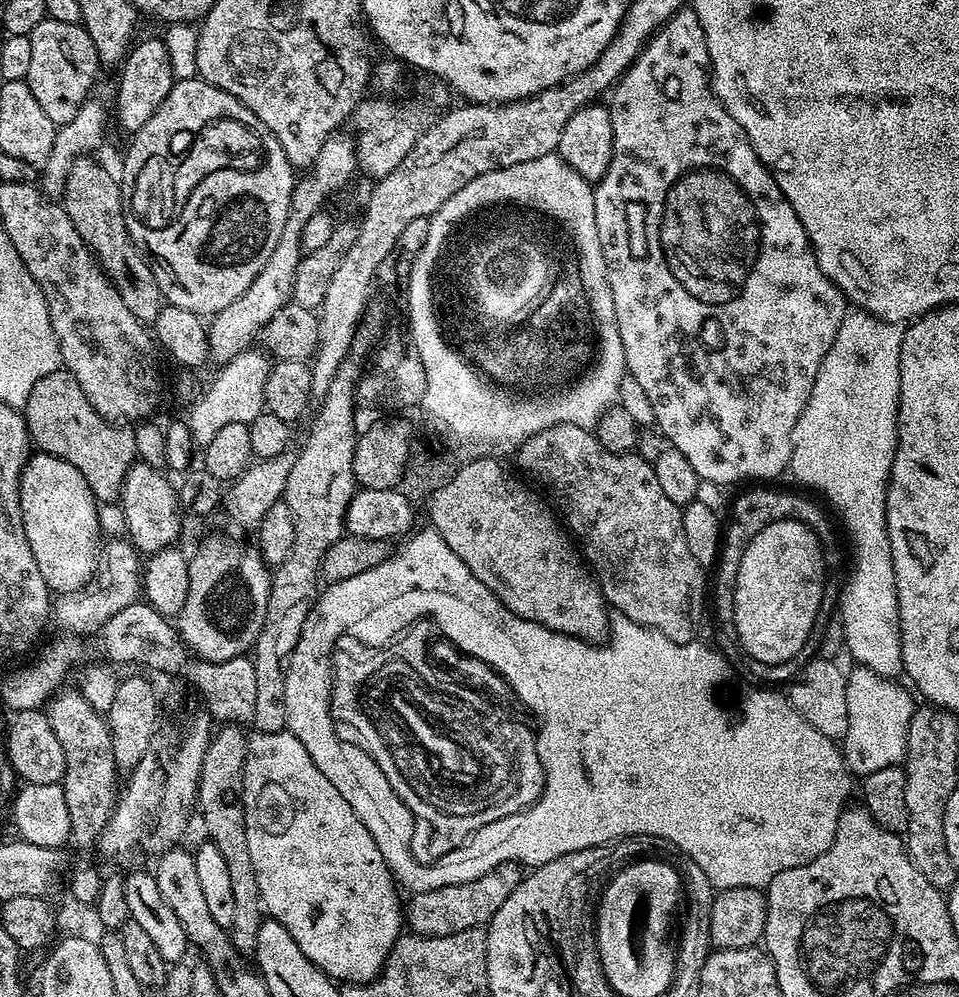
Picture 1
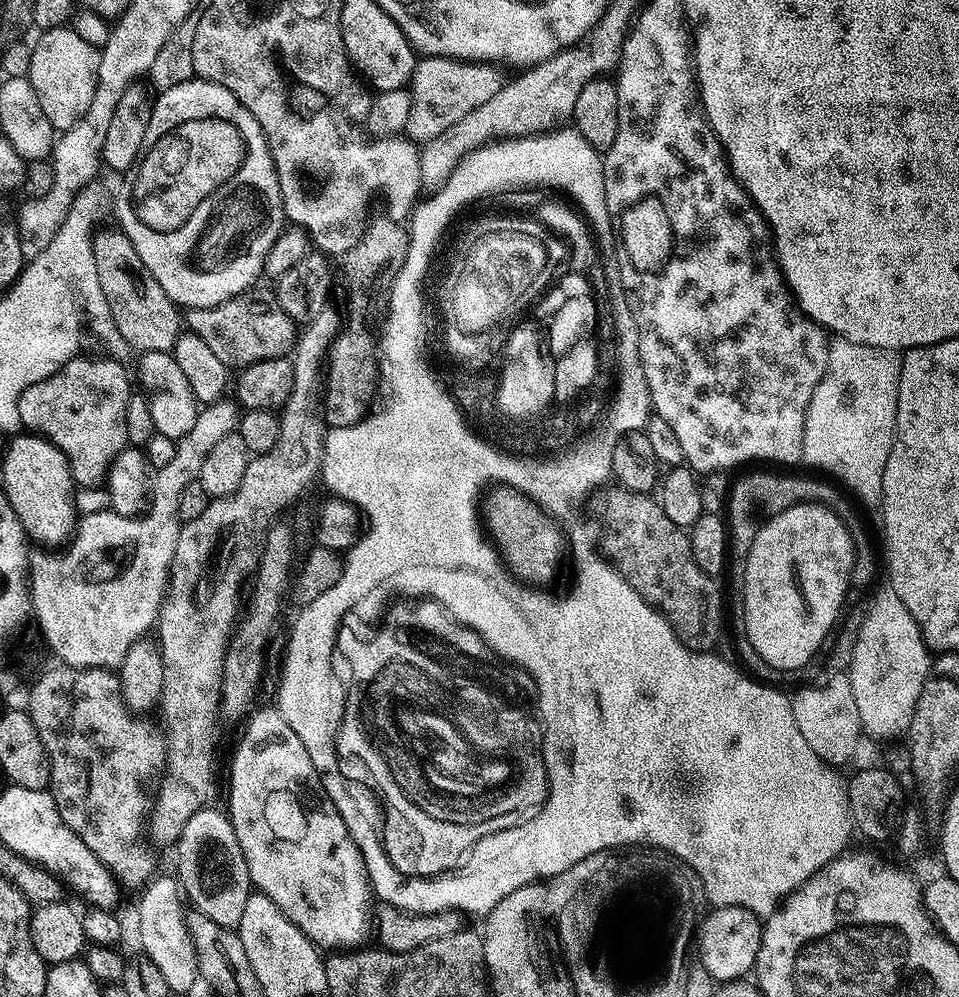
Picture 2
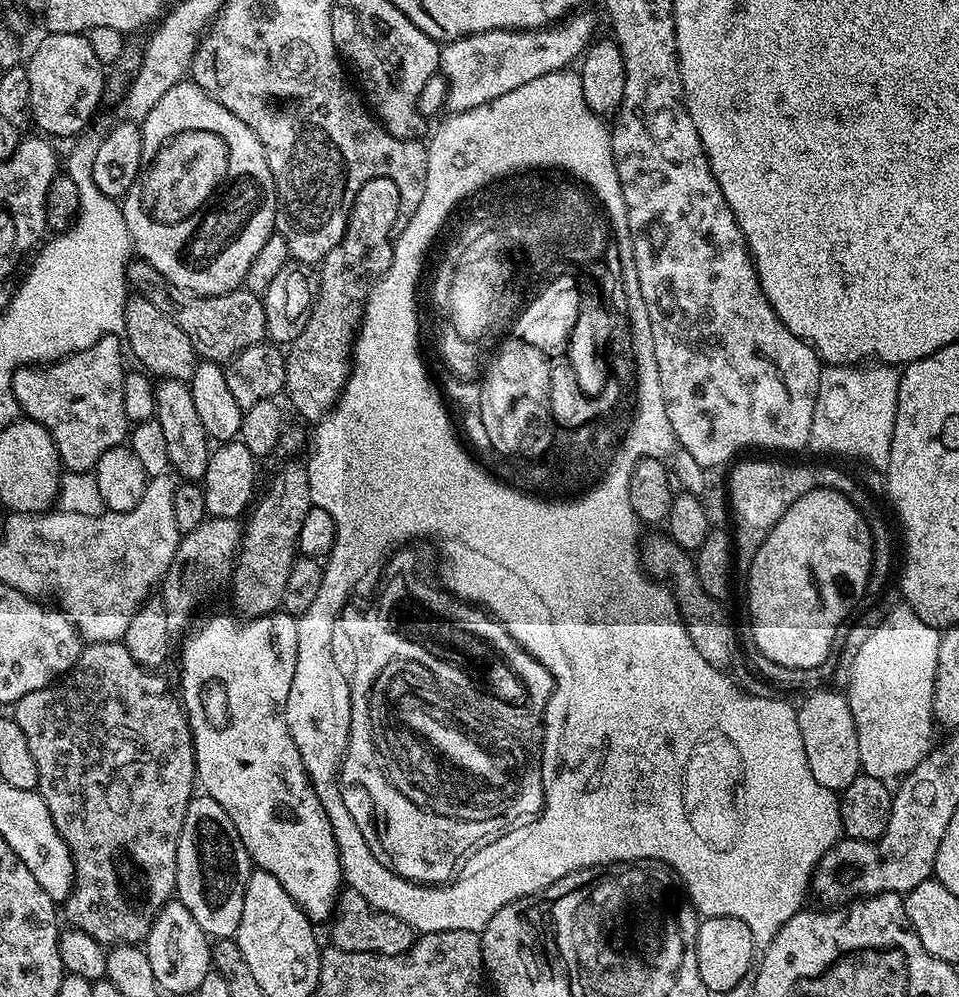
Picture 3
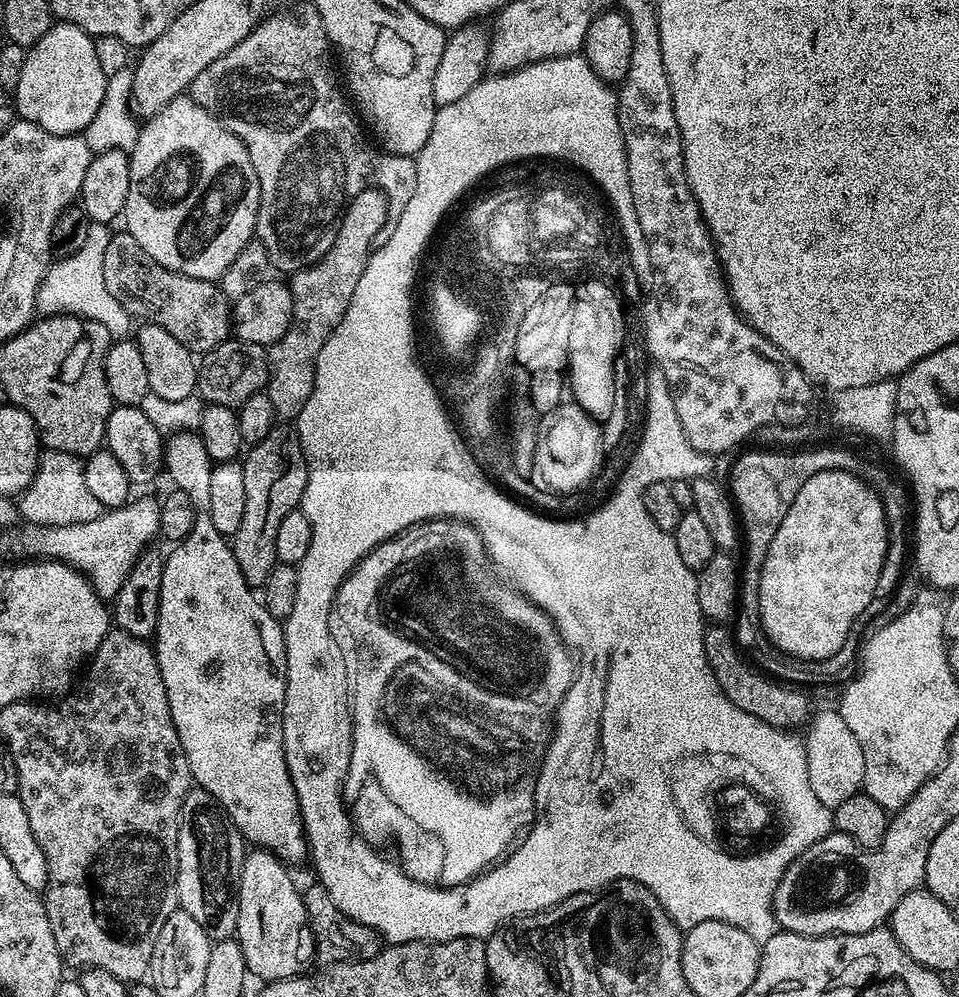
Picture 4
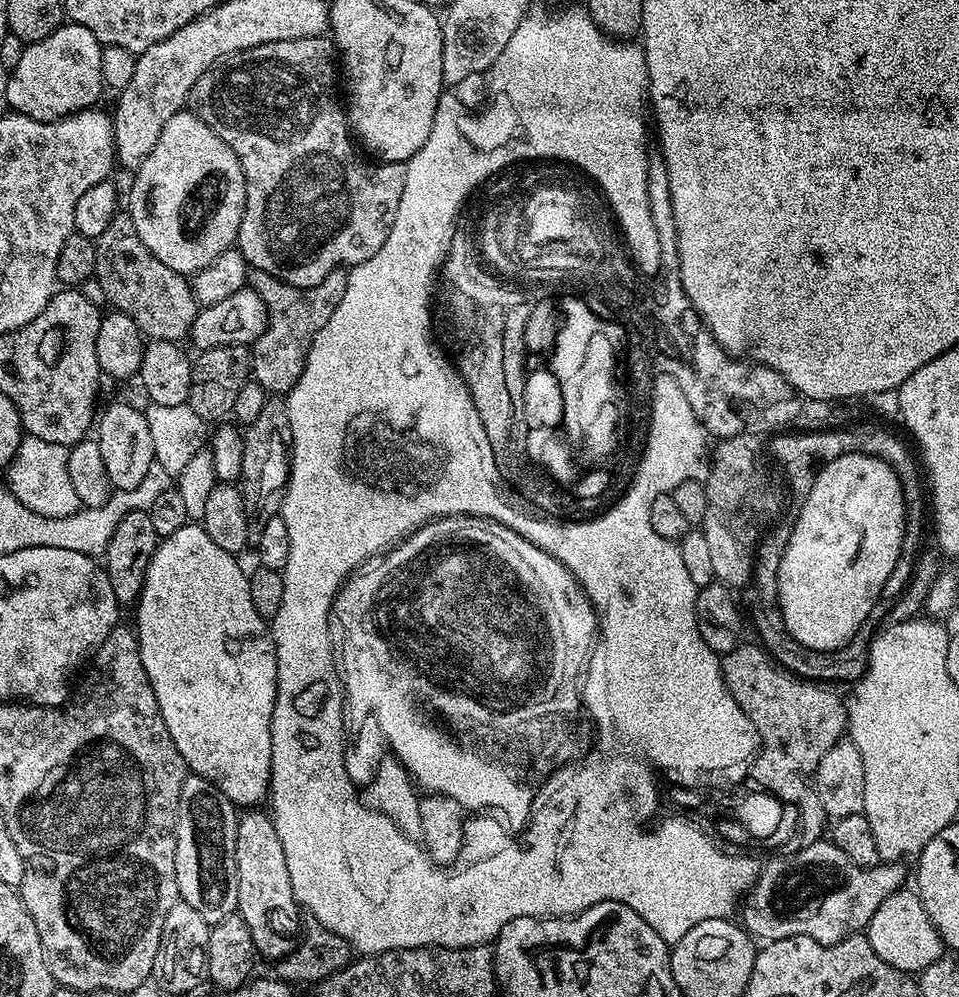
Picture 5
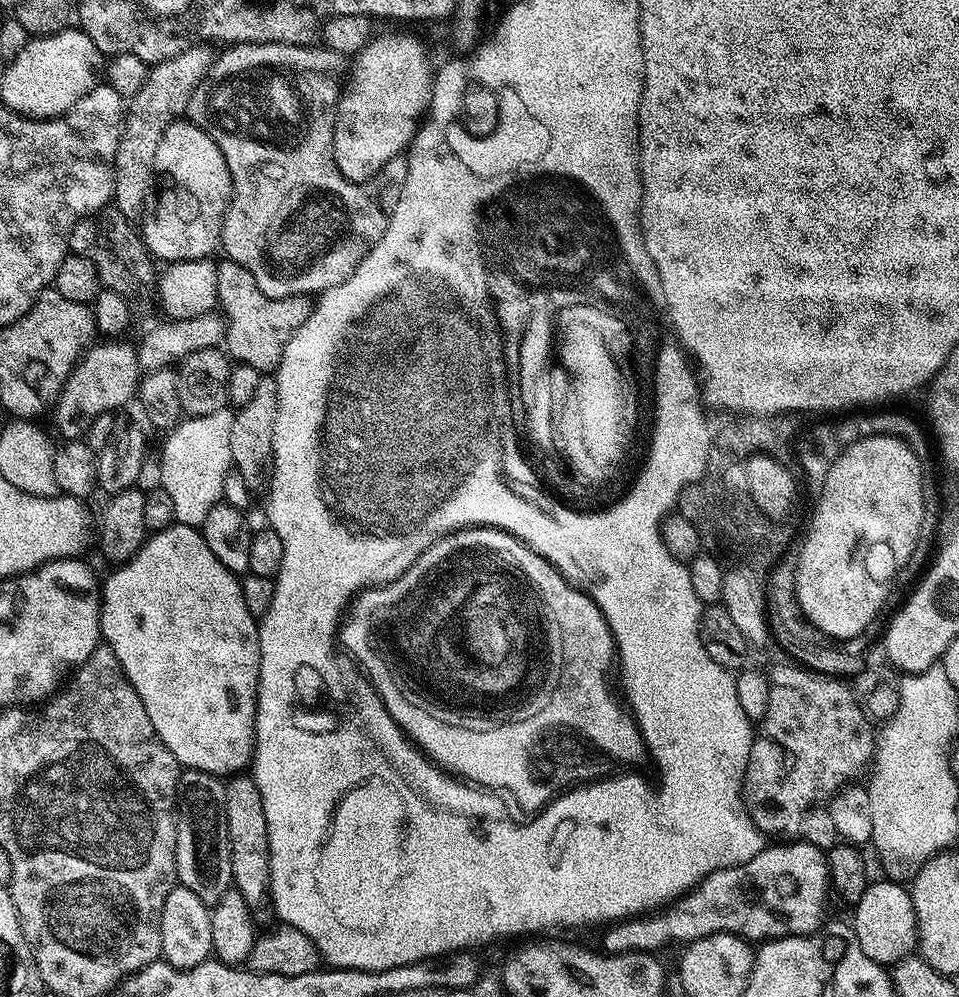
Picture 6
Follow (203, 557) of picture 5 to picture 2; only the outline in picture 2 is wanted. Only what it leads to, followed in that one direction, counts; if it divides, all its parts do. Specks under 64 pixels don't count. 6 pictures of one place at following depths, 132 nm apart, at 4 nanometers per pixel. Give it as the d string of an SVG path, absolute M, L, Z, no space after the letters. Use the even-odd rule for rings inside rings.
M269 706L269 708L262 709L261 712L253 711L247 717L244 726L244 737L241 738L240 745L237 746L236 753L232 756L232 777L228 780L226 815L234 826L238 846L242 846L242 854L246 858L246 866L253 885L264 896L270 898L274 902L274 906L278 906L278 910L282 910L282 914L286 914L286 918L290 918L290 922L294 922L294 926L298 926L298 930L302 930L302 934L306 934L306 938L310 938L317 948L321 950L327 950L327 948L332 948L328 950L359 949L367 941L364 939L367 938L368 932L370 936L374 928L374 893L372 885L368 883L368 871L362 854L358 850L354 838L350 838L350 830L346 830L346 822L342 822L334 802L326 794L318 770L314 770L311 752L306 750L306 746L298 738L296 729L286 726L286 718L282 718L282 714L275 707Z

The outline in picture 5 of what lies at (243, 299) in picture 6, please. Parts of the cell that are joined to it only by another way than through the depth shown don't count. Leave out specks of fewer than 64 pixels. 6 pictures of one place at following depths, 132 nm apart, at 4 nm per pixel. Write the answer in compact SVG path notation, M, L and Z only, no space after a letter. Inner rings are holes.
M257 268L249 271L247 287L254 289L260 295L268 311L266 330L250 345L250 376L255 383L263 386L265 392L287 394L292 391L292 387L296 385L304 369L312 339L318 334L318 330L322 330L322 326L326 326L326 322L330 322L330 314L334 314L338 302L342 302L342 294L346 294L347 285L348 272L344 268L336 268L330 274L326 274L326 278L322 278L322 282L309 288L299 288L293 284L287 284Z

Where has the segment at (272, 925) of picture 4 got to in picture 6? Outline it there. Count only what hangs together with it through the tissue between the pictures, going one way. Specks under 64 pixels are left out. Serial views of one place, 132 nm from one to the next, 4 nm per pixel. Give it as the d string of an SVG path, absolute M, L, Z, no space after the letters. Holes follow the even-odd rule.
M236 774L227 781L225 790L224 790L224 801L226 802L226 830L228 831L228 841L230 842L230 862L232 863L232 882L235 888L235 891L242 894L242 898L248 907L253 910L259 910L260 907L267 905L270 900L270 866L272 865L272 853L268 847L268 831L266 830L266 810L262 810L262 794L258 794L258 786L256 785L255 780L252 779L251 775L248 774Z

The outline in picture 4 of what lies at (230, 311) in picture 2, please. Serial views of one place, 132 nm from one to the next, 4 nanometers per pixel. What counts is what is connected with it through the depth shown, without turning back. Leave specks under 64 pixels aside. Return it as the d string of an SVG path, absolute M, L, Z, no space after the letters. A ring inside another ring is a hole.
M120 230L120 233L109 235L106 254L102 258L102 279L106 281L106 290L110 290L111 296L118 301L118 306L126 310L129 317L137 321L157 324L162 330L174 334L182 346L186 346L194 354L203 354L214 350L221 342L229 339L230 336L230 301L220 291L219 283L210 280L199 280L178 274L150 258L142 246L127 230Z

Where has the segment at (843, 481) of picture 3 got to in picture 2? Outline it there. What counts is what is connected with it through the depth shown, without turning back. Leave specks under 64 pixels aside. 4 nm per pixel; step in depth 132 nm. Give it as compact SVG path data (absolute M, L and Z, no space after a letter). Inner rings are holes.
M779 471L752 472L744 476L732 488L728 496L728 516L726 515L726 527L728 530L728 550L730 559L726 564L727 575L743 577L746 566L746 554L754 542L754 538L766 521L782 514L782 510L790 510L790 506L799 504L821 504L829 508L846 526L846 530L852 539L852 546L856 560L852 563L852 575L850 584L853 589L864 588L876 576L876 560L878 564L878 552L872 549L872 536L864 525L862 517L856 513L857 505L839 487L833 486L827 479L811 480L808 476L779 476Z

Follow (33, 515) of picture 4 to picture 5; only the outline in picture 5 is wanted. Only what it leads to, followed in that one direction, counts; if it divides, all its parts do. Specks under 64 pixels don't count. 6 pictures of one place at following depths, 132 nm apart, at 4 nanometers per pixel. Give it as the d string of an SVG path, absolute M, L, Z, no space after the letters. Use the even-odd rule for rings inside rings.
M25 435L14 459L6 469L6 486L27 509L43 517L64 518L81 511L82 505L70 483L67 445L46 443L40 438Z

